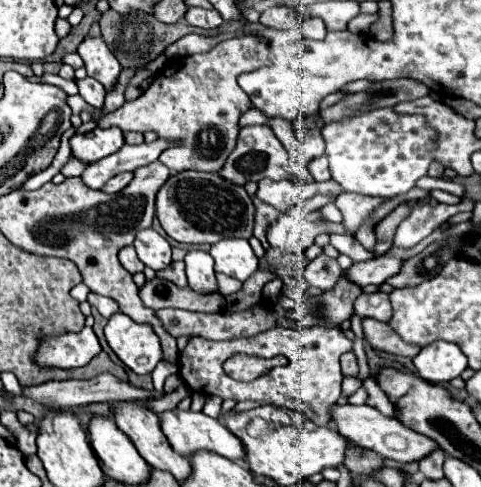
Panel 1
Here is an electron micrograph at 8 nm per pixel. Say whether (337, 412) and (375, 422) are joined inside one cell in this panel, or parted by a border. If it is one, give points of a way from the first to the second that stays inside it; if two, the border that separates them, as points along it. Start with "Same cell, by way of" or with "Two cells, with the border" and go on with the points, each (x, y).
Same cell, by way of (373, 424)

